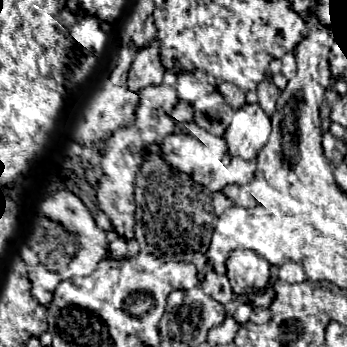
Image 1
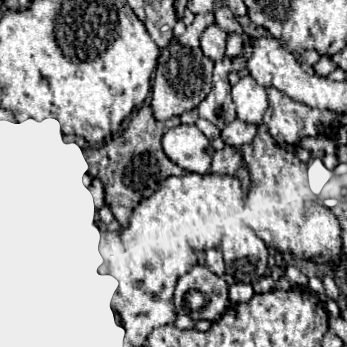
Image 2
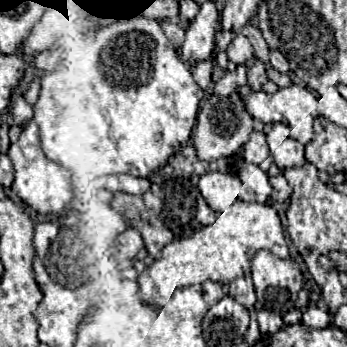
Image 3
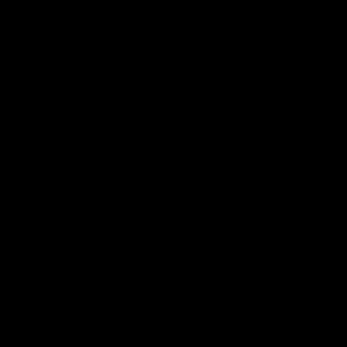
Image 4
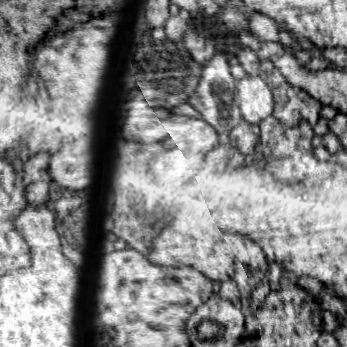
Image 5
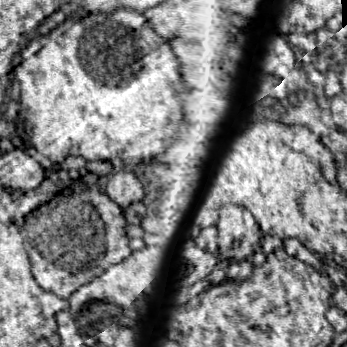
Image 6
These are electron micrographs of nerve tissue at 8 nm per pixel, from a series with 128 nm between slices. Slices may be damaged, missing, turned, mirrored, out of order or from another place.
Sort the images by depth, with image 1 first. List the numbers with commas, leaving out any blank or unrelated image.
1, 6, 5, 2, 3

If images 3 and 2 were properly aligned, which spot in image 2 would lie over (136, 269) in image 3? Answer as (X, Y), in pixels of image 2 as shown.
(104, 226)

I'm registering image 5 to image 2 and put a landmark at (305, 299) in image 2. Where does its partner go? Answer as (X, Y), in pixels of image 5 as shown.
(303, 302)

